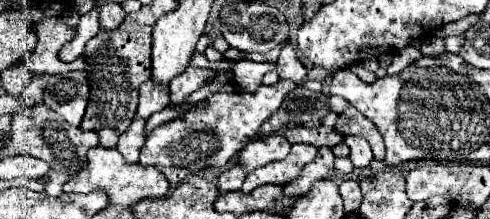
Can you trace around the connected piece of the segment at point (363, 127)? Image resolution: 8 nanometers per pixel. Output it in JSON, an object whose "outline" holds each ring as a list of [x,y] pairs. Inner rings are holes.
{"outline":[[[347,106],[339,114],[339,118],[335,122],[335,130],[341,132],[343,136],[361,136],[361,138],[365,138],[369,142],[371,150],[373,150],[373,158],[375,160],[383,160],[383,156],[385,156],[385,144],[383,144],[381,134],[373,126],[373,122],[369,122],[367,118],[363,118],[361,112],[355,110],[353,106]]]}

